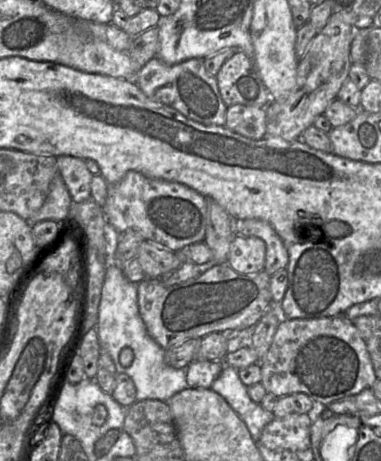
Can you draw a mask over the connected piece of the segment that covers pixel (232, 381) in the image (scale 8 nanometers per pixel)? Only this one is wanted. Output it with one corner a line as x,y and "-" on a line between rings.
225,366
219,377
212,383
211,390
222,396
247,426
255,443
258,442
263,428
274,419
260,403
251,400
238,375
238,370

